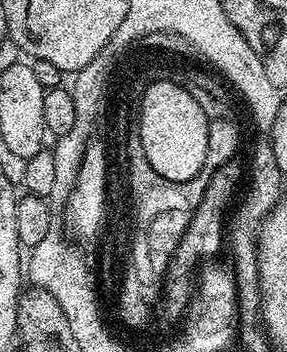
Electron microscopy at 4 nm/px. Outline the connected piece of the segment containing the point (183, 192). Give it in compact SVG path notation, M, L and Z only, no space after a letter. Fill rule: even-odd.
M217 119L210 121L207 136L207 155L201 171L193 180L185 184L172 184L161 175L155 173L151 167L151 162L147 161L147 156L143 153L143 144L135 128L130 129L127 150L131 161L131 188L133 188L133 198L135 198L135 210L137 210L137 238L139 238L139 248L143 260L135 260L135 268L139 272L133 272L127 276L125 286L121 293L121 316L127 320L126 329L135 330L143 327L151 318L151 312L158 305L161 292L161 277L164 277L166 267L170 258L174 254L175 246L182 240L188 224L185 220L179 220L183 212L187 209L194 211L196 203L203 198L203 192L215 170L223 166L224 162L234 159L238 153L241 136L238 128L232 123L232 119ZM153 244L153 256L149 256L149 248Z

